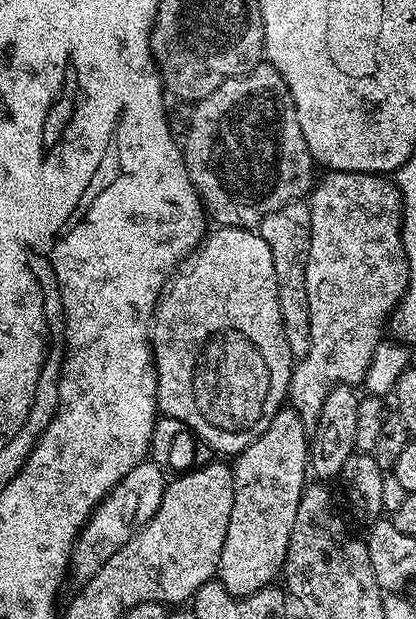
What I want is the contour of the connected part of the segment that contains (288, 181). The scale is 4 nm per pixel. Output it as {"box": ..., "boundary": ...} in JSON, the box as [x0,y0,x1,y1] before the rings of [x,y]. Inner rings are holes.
{"box":[181,65,317,228],"boundary":[[[260,65],[243,75],[226,79],[194,107],[191,124],[187,127],[187,140],[181,143],[183,160],[195,192],[218,226],[258,228],[269,213],[281,209],[281,205],[302,200],[310,192],[317,167],[309,153],[309,145],[305,145],[301,121],[297,121],[297,109],[287,82],[276,67]]]}

